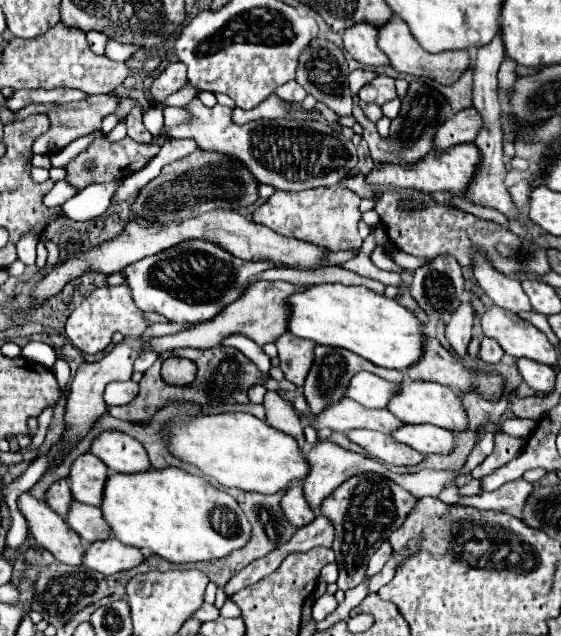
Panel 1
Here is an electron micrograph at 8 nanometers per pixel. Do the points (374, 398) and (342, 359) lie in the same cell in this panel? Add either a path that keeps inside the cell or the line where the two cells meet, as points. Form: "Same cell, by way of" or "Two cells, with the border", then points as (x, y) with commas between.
Two cells, with the border (344, 396), (350, 380), (361, 371), (374, 373), (396, 384)

